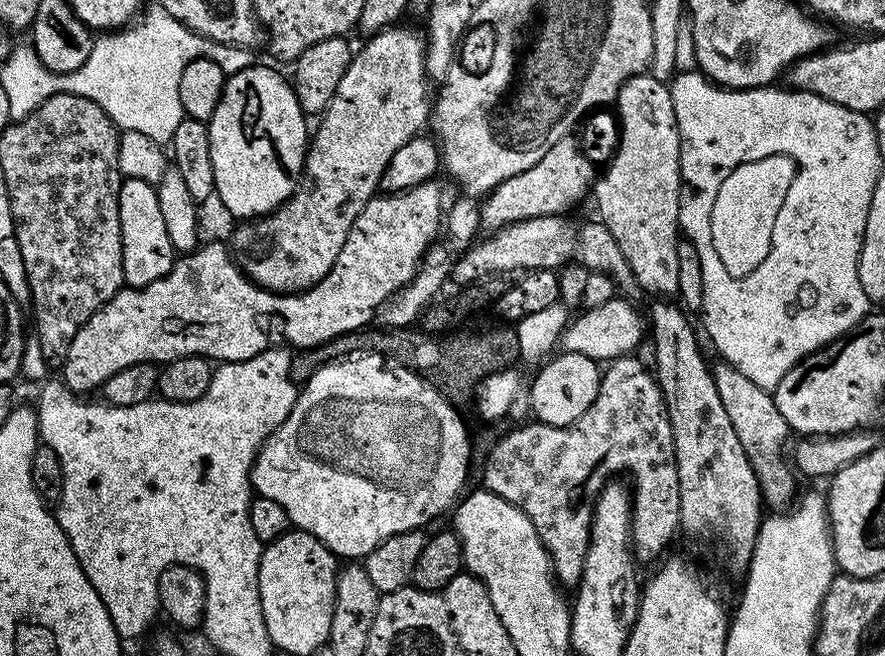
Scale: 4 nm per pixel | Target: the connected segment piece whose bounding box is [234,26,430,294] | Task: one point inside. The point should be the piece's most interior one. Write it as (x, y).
(382, 101)

